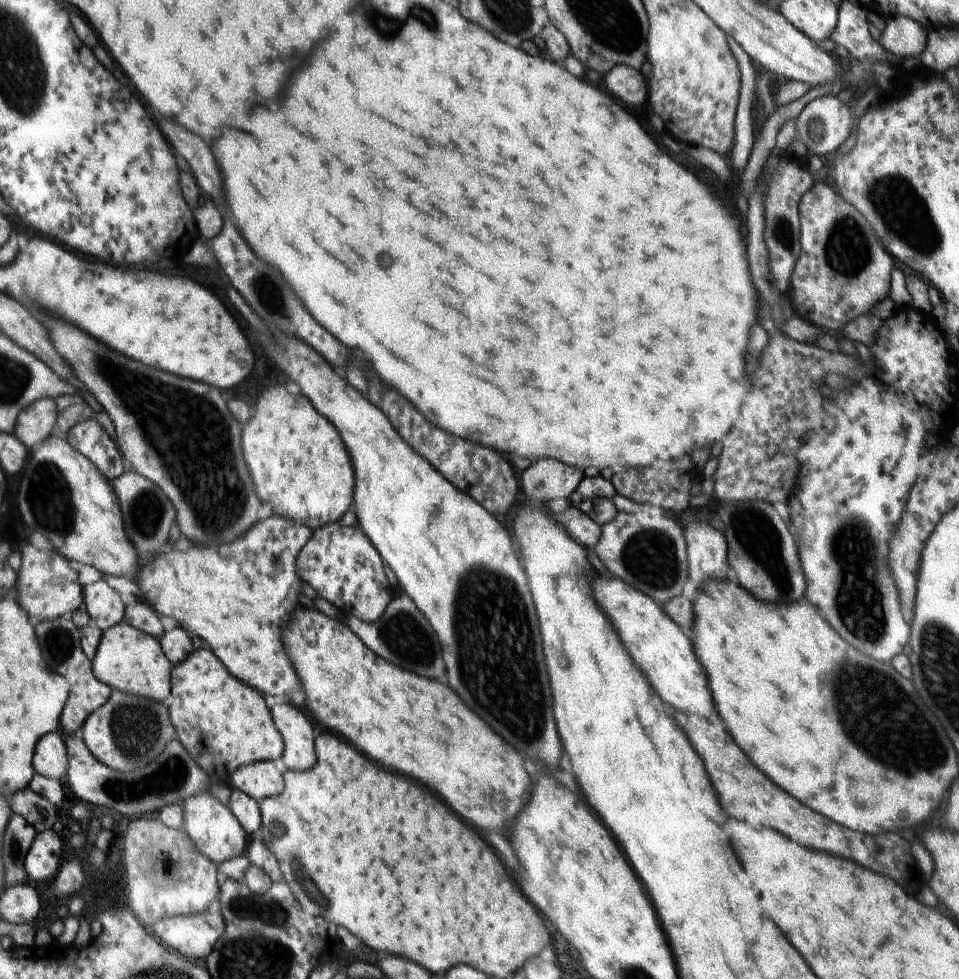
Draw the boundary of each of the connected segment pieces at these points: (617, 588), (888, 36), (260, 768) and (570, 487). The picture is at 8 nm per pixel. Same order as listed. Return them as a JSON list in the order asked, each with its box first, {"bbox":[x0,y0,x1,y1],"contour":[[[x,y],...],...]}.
[{"bbox":[596,578,716,718],"contour":[[[600,578],[596,584],[596,600],[604,614],[608,614],[620,640],[624,638],[626,650],[632,660],[644,670],[656,694],[680,714],[708,718],[716,712],[708,688],[706,672],[698,662],[689,636],[646,594],[630,588],[618,578]]]},{"bbox":[879,16,926,60],"contour":[[[892,16],[882,30],[879,43],[892,54],[907,60],[920,58],[926,48],[924,28],[904,16]]]},{"bbox":[231,761,284,802],"contour":[[[273,761],[238,767],[231,779],[231,787],[245,792],[254,802],[280,796],[284,790],[283,768]]]},{"bbox":[520,458,584,506],"contour":[[[550,458],[534,462],[520,474],[524,492],[534,506],[546,505],[556,498],[567,499],[584,477],[582,470],[570,468]]]}]

